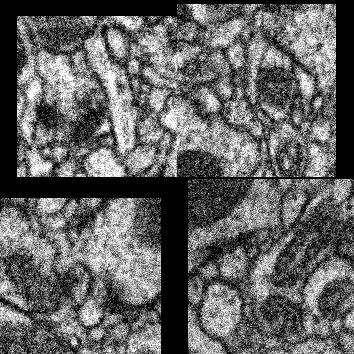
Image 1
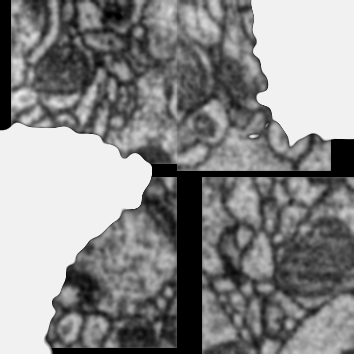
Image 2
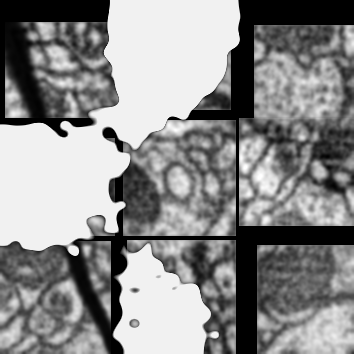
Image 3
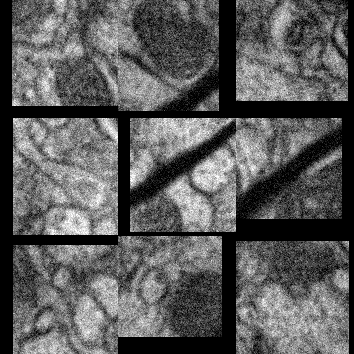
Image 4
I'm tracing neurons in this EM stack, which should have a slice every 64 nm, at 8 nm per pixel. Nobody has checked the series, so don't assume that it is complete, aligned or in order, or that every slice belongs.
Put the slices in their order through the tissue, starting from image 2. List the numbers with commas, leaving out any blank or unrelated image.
2, 3, 4, 1

